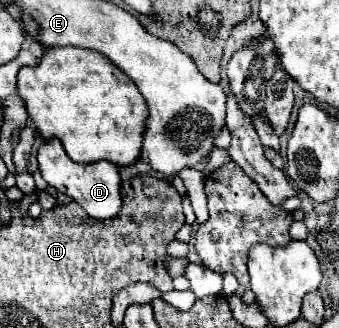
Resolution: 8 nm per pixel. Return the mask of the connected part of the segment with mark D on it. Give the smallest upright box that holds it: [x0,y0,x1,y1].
[38,138,122,218]

